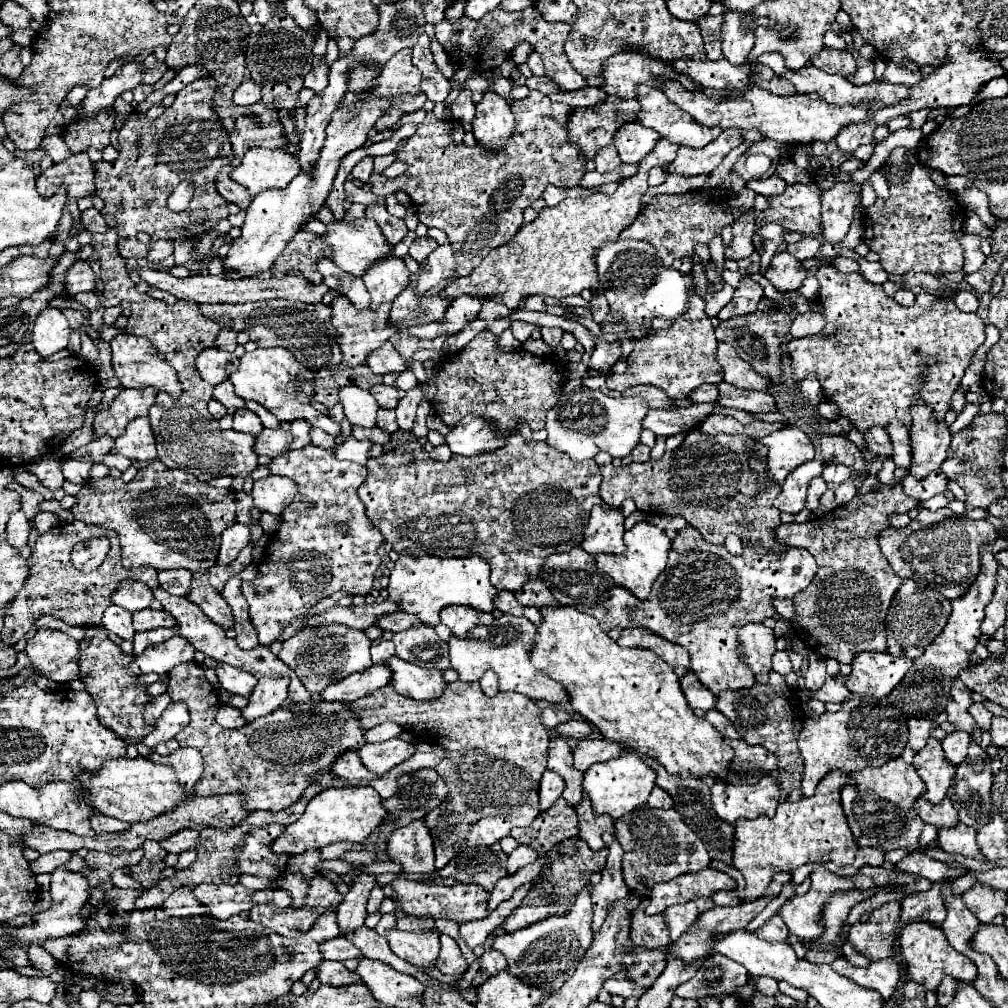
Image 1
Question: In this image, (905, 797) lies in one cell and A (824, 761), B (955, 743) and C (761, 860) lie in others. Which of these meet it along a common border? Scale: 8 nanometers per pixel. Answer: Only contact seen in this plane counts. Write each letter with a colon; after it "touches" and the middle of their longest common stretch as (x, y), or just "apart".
A: touches (887, 761)
B: apart
C: touches (845, 813)

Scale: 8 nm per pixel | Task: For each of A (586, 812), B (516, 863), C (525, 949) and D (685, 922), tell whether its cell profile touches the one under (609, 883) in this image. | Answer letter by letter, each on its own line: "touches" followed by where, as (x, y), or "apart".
A: touches (602, 837)
B: apart
C: touches (592, 909)
D: apart

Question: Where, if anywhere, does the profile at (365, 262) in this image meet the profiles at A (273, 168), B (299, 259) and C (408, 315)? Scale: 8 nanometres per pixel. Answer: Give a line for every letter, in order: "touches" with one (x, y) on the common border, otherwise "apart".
A: apart
B: touches (329, 246)
C: apart

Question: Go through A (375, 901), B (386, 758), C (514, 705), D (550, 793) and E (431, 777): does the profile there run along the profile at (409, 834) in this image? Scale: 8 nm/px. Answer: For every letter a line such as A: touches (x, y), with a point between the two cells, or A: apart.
A: apart
B: apart
C: touches (433, 843)
D: apart
E: touches (410, 822)

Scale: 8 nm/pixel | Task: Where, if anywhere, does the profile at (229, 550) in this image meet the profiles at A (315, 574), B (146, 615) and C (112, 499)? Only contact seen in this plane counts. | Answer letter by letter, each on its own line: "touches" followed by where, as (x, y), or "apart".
A: apart
B: apart
C: touches (221, 539)

